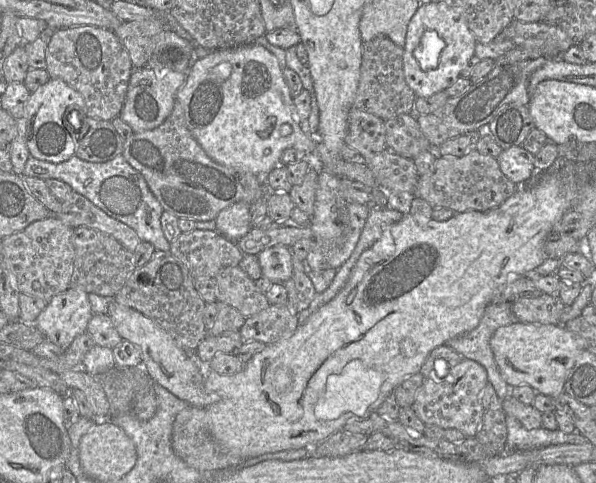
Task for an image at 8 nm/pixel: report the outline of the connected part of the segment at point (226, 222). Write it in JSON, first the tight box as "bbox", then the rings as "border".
{"bbox":[215,201,251,241],"border":[[[240,201],[222,211],[215,218],[216,230],[231,241],[237,241],[251,229],[250,205]]]}

